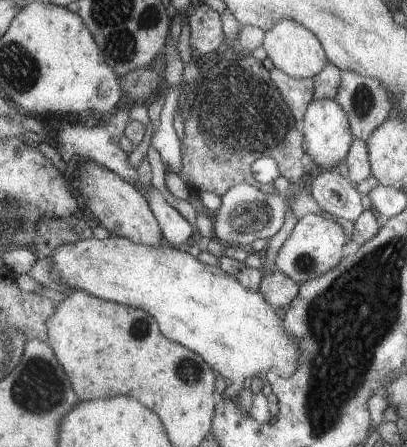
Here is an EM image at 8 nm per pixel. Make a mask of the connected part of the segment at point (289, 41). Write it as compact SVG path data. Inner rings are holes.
M281 18L263 33L262 48L276 70L292 78L312 78L323 70L327 61L322 45L314 33L294 20Z

